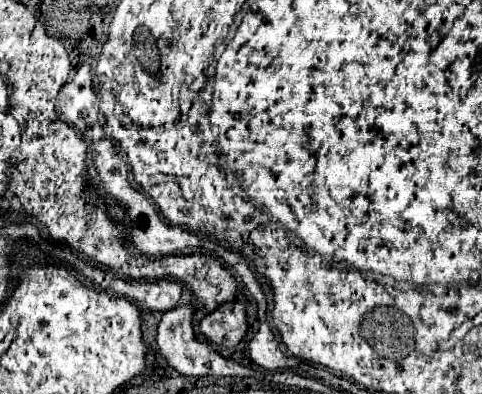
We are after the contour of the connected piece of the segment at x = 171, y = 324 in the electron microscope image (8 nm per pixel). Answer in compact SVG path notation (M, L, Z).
M183 305L167 311L163 319L159 321L157 327L157 347L161 357L179 373L185 377L203 377L203 375L213 375L213 377L255 377L255 371L248 366L243 366L238 362L221 357L215 353L209 345L197 341L195 331L193 331L193 307Z

